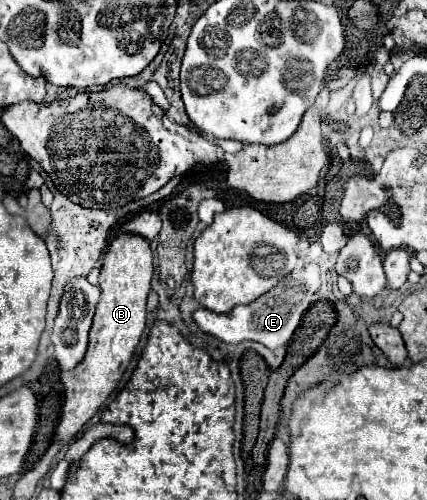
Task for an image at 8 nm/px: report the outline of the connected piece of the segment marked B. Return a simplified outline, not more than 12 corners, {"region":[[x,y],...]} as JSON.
{"region":[[117,235],[53,445],[99,411],[145,329],[153,253]]}

